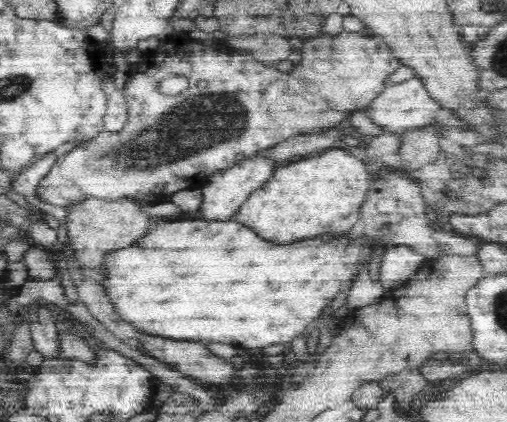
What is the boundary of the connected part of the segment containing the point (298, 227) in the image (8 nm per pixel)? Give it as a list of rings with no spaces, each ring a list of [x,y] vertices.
[[[343,146],[324,149],[281,164],[265,184],[249,194],[233,220],[271,244],[339,236],[359,221],[359,208],[372,180],[364,162],[347,154]]]

